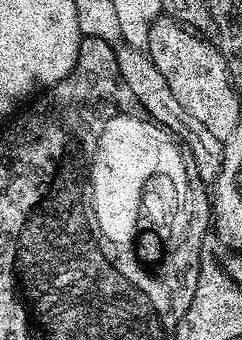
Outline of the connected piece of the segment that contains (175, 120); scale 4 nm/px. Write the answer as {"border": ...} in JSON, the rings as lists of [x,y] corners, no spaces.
{"border":[[[120,44],[116,46],[116,59],[118,60],[118,72],[122,72],[122,80],[126,80],[126,88],[130,88],[130,92],[134,92],[138,104],[142,104],[142,108],[146,108],[146,112],[152,117],[153,122],[167,130],[177,143],[182,144],[187,157],[194,163],[195,173],[196,170],[200,173],[201,180],[205,184],[215,182],[216,174],[220,170],[221,139],[210,136],[210,132],[206,132],[204,125],[195,116],[190,116],[190,112],[186,112],[186,108],[182,108],[182,104],[178,104],[174,92],[170,92],[170,84],[166,84],[166,76],[162,76],[162,72],[158,72],[154,60],[144,50]]]}

